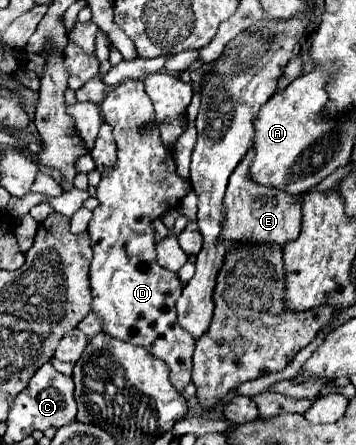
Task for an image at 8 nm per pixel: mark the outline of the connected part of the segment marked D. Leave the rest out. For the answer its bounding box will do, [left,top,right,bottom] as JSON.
[88,80,194,390]

